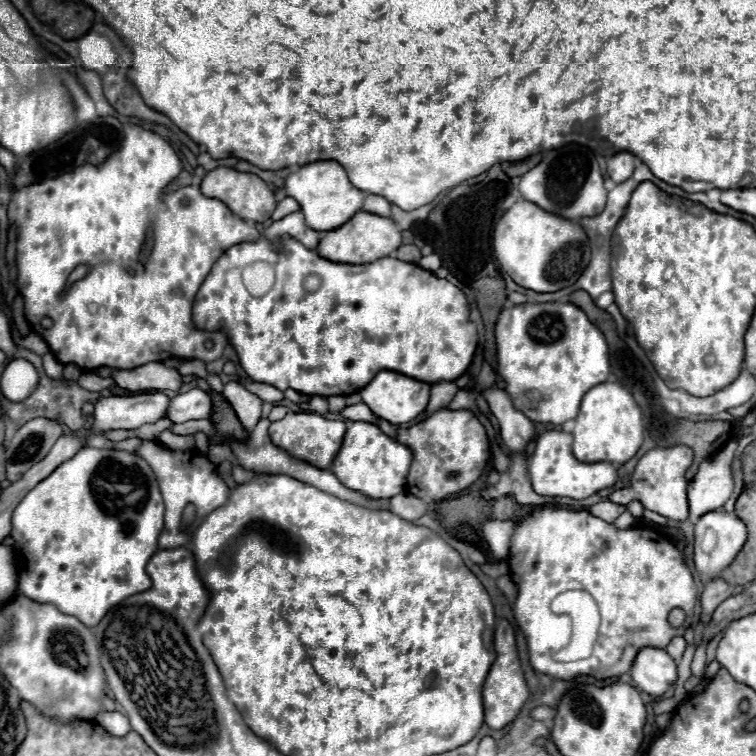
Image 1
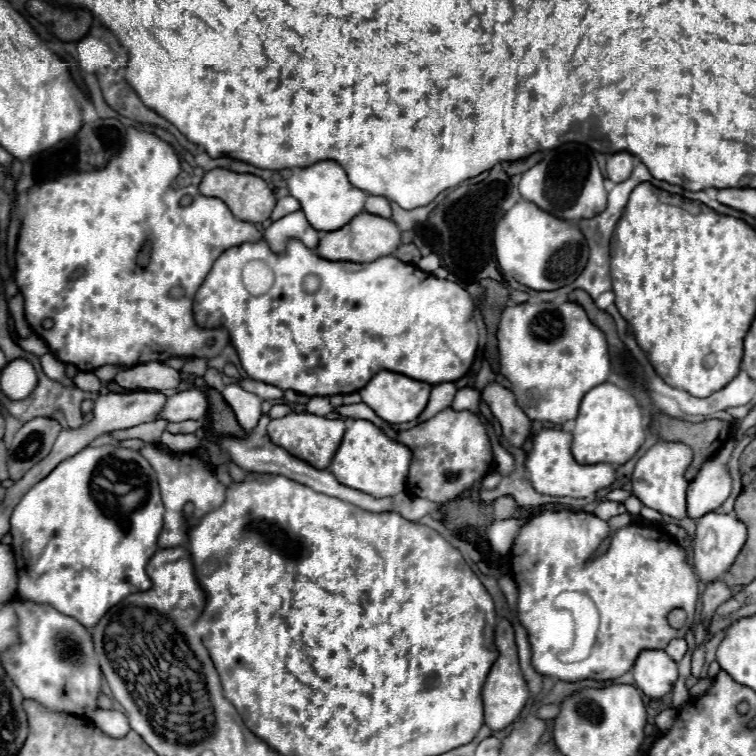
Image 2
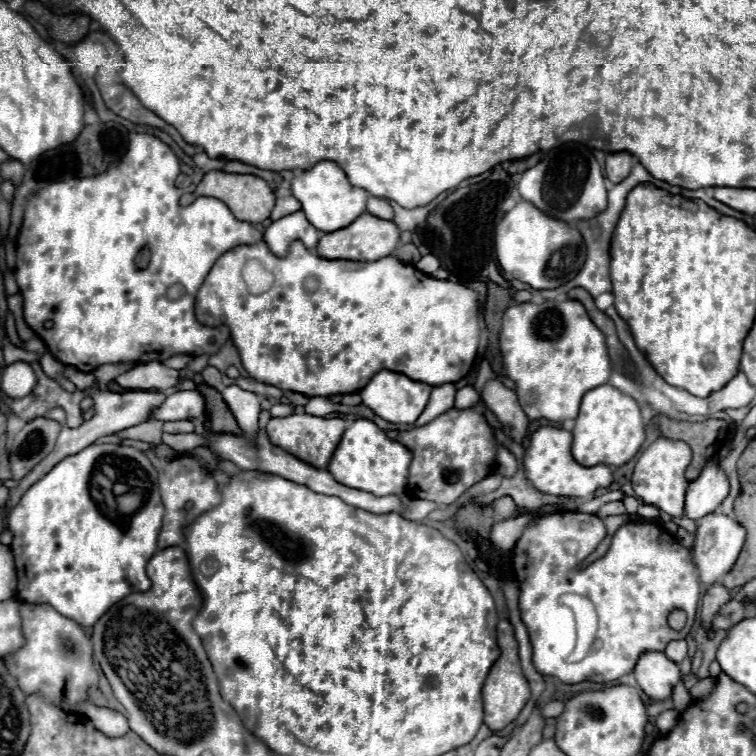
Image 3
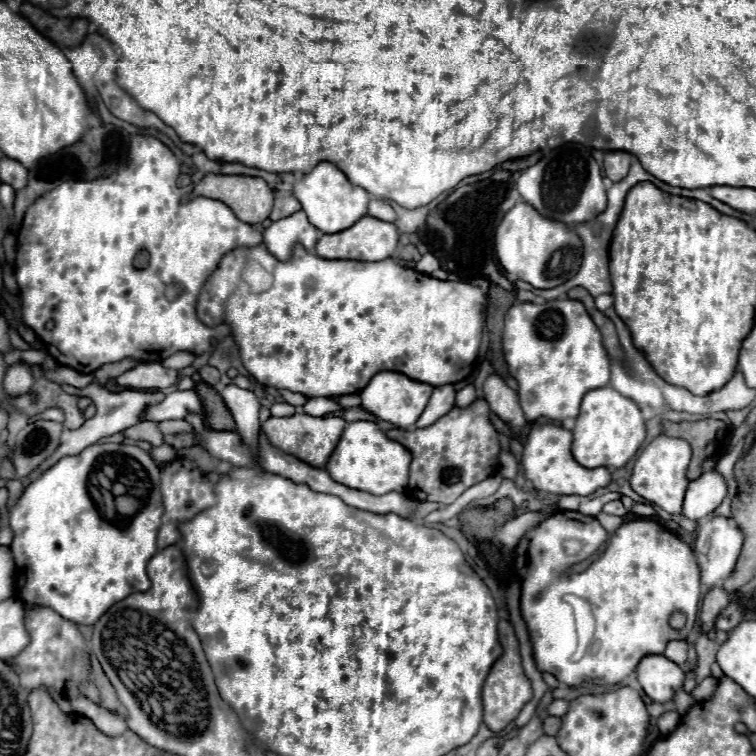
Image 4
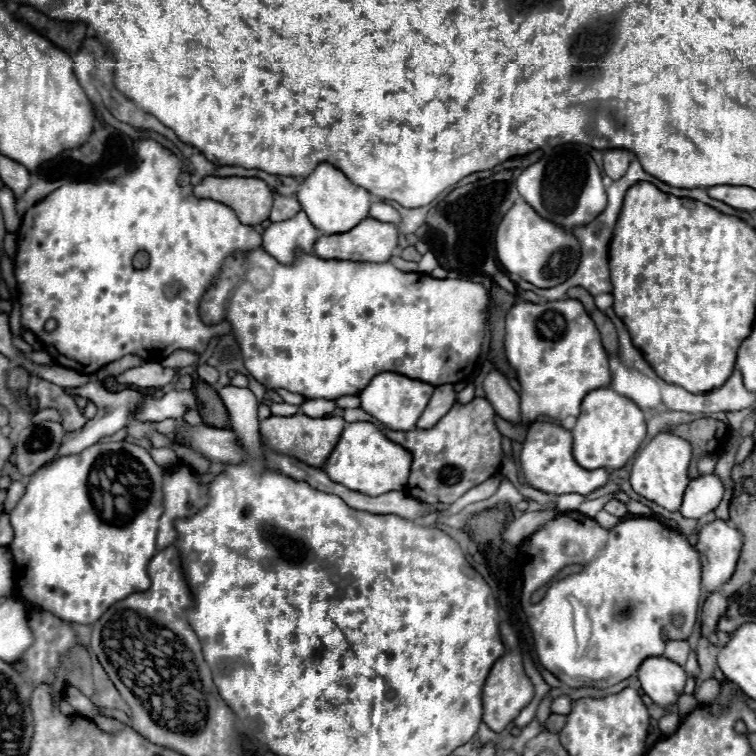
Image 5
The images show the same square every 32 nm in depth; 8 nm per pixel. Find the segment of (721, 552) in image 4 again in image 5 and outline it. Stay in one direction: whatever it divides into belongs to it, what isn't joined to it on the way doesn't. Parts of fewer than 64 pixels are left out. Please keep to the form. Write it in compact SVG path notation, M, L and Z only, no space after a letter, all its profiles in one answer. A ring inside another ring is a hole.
M714 520L700 528L696 550L702 562L702 586L704 590L720 590L734 574L742 548L740 532L726 520Z

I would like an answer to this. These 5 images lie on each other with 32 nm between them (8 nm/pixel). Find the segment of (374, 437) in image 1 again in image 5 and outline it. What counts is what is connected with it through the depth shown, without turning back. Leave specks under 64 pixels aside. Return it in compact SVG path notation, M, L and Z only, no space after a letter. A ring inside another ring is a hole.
M350 422L346 424L336 448L328 456L324 464L324 472L330 480L346 486L348 490L366 494L366 496L380 496L392 490L404 490L408 484L412 456L400 444L390 442L378 426L370 422Z

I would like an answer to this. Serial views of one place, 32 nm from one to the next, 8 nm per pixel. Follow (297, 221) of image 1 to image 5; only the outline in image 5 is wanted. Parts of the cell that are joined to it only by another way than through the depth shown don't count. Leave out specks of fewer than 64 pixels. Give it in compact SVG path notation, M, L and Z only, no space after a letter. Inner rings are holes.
M298 212L286 222L268 226L262 234L262 248L280 264L292 264L296 260L296 252L312 254L314 242L318 238L320 230L310 224L304 212Z

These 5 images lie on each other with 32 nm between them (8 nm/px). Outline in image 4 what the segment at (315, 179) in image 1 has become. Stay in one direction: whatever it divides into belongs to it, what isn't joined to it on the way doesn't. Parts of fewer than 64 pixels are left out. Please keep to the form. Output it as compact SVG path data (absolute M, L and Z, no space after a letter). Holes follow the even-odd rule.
M320 162L310 174L304 174L294 186L294 196L302 204L302 210L308 214L310 224L314 224L324 234L336 234L354 226L368 214L370 202L370 194L364 188L350 184L344 172L330 162Z

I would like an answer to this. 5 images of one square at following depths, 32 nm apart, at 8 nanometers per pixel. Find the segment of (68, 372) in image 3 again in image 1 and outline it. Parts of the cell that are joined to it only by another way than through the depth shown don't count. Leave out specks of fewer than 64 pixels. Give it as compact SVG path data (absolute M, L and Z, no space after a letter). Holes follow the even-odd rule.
M82 374L78 380L76 380L76 384L78 386L82 386L84 390L90 390L90 392L100 392L100 390L104 390L104 388L110 388L112 384L114 384L114 380L112 378L108 378L108 380L104 380L104 378L100 378L100 376L96 376L96 374Z

